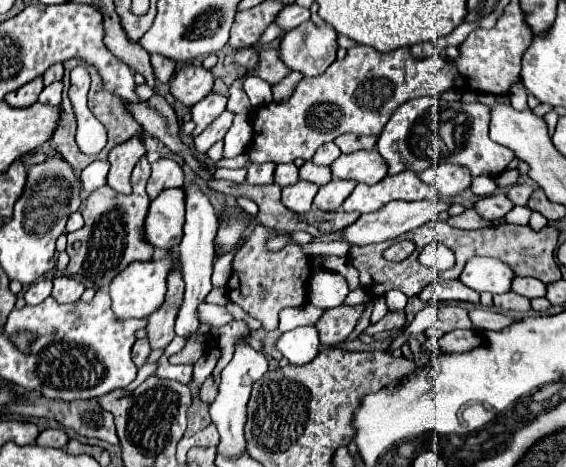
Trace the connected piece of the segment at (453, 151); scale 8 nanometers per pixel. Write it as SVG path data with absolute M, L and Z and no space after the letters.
M414 98L404 102L384 126L376 148L388 164L388 174L412 170L420 174L436 162L452 162L466 166L472 176L500 176L514 160L514 152L502 144L496 144L488 136L490 108L482 104L446 102L442 98Z

